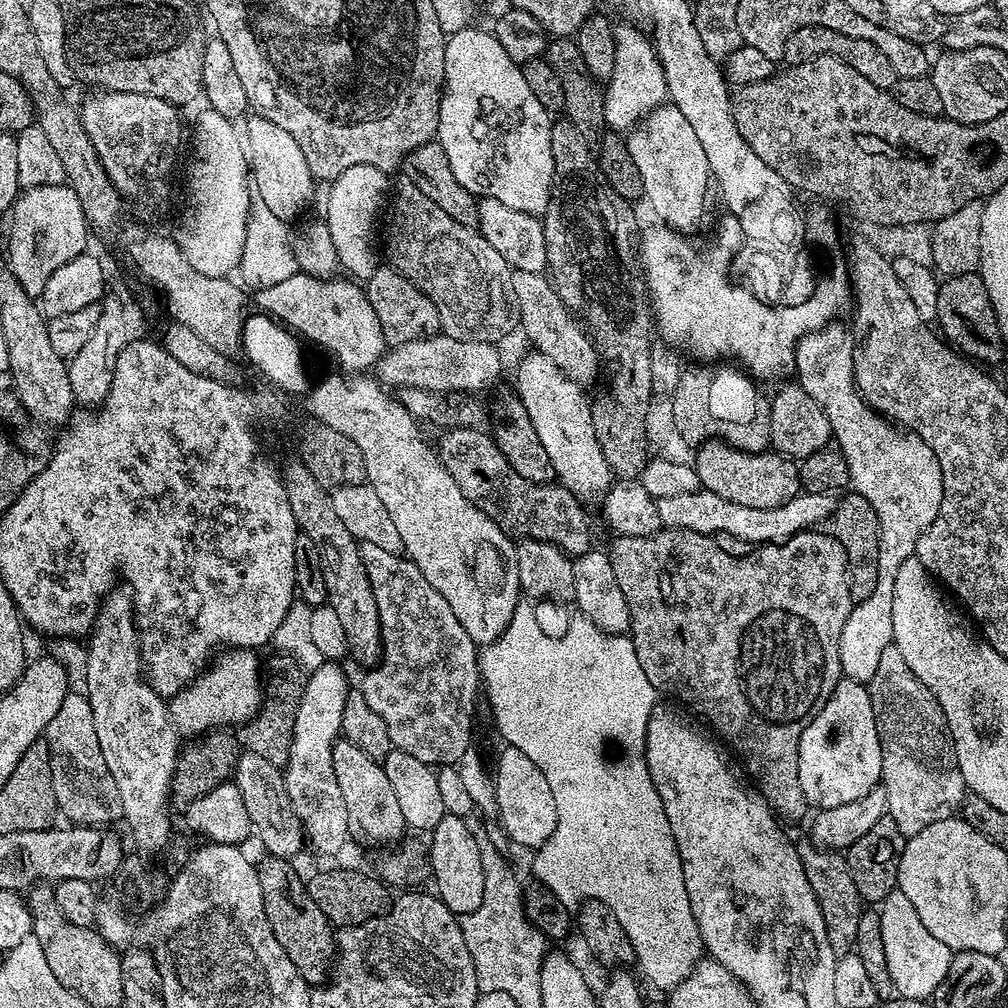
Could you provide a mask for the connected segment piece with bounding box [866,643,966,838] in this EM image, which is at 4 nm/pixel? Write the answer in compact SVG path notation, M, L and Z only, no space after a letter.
M895 643L886 646L882 659L874 670L874 678L866 685L870 694L870 702L874 706L874 718L878 726L878 738L882 746L882 786L886 790L886 802L890 819L896 823L898 830L907 838L918 834L918 830L926 830L934 822L942 822L942 818L957 815L963 809L966 789L962 770L958 766L958 758L954 754L952 731L948 729L946 718L942 714L942 706L938 698L910 670L906 658L896 649Z

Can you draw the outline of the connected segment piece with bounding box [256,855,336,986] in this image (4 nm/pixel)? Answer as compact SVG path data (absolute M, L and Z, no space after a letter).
M265 855L263 859L264 861L259 861L256 873L258 882L262 886L262 906L266 910L266 922L270 922L270 930L274 930L274 938L278 938L282 950L286 950L286 958L294 962L298 974L302 974L304 981L310 986L323 985L329 979L330 965L336 959L334 926L326 918L326 914L322 914L322 910L318 910L318 906L314 906L314 902L308 897L305 881L302 876L300 880L299 874L292 869L291 859L269 855Z

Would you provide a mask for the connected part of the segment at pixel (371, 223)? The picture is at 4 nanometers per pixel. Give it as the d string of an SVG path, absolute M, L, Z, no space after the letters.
M369 164L362 166L350 166L350 170L342 173L337 180L331 181L328 192L328 216L326 215L326 223L330 230L330 238L334 238L334 250L340 259L340 268L343 269L349 277L355 278L357 281L366 282L374 274L374 270L381 267L382 256L376 253L376 223L380 220L380 211L385 211L386 201L390 196L390 188L388 192L389 173L378 170Z

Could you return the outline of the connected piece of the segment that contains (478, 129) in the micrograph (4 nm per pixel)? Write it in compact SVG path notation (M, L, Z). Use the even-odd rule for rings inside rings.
M469 26L451 33L447 37L444 46L444 90L440 94L440 113L438 114L436 136L442 150L446 150L446 158L450 162L450 170L454 170L454 178L458 178L458 182L462 182L462 186L466 186L466 190L470 190L473 196L477 198L489 196L498 202L502 202L502 206L510 206L510 210L522 210L531 216L543 217L552 197L552 179L556 165L554 150L552 149L553 123L553 117L542 106L542 102L538 102L538 98L534 98L534 94L530 91L530 85L526 83L524 77L523 67L515 64L510 58L510 54L506 54L506 50L502 50L502 42L498 42L498 38L492 35L491 31L484 29L483 32L480 28Z

